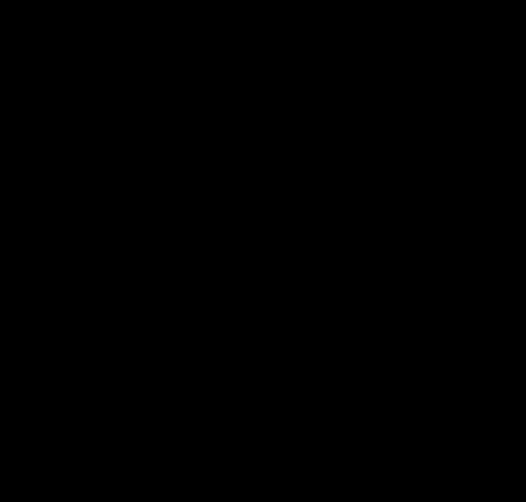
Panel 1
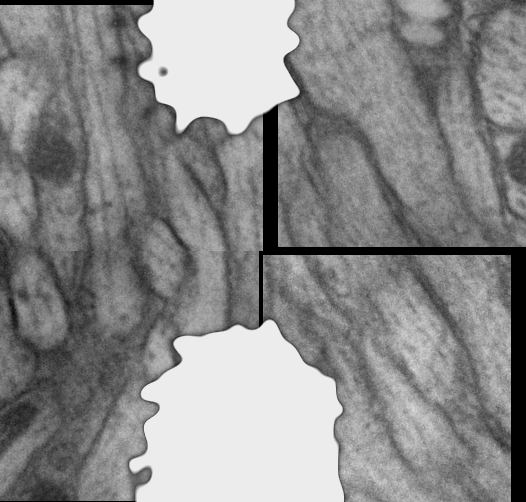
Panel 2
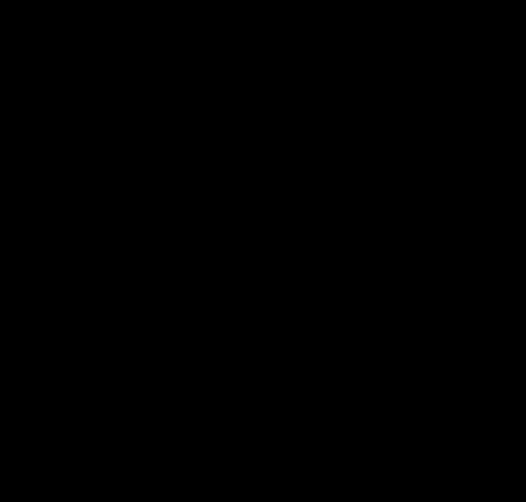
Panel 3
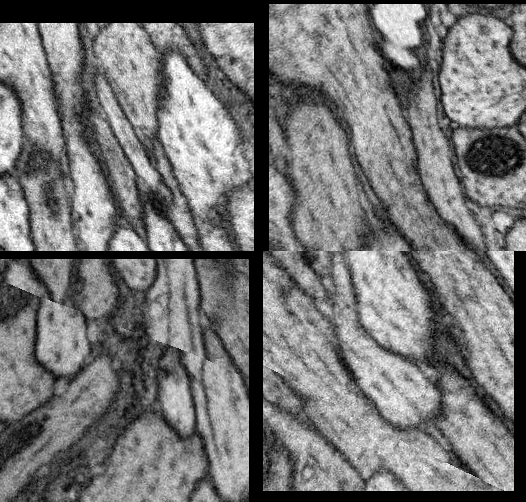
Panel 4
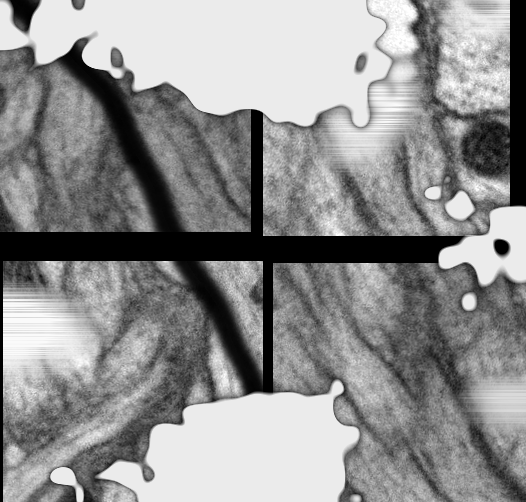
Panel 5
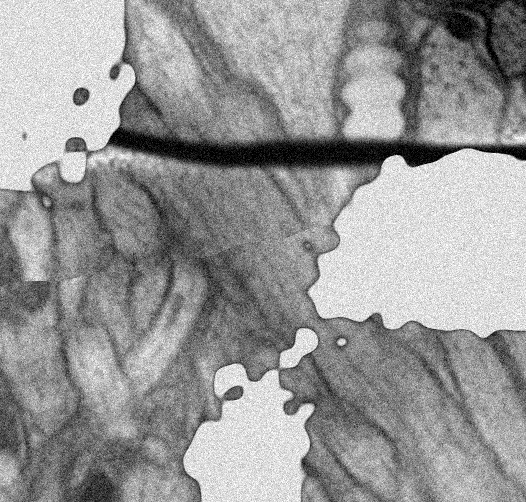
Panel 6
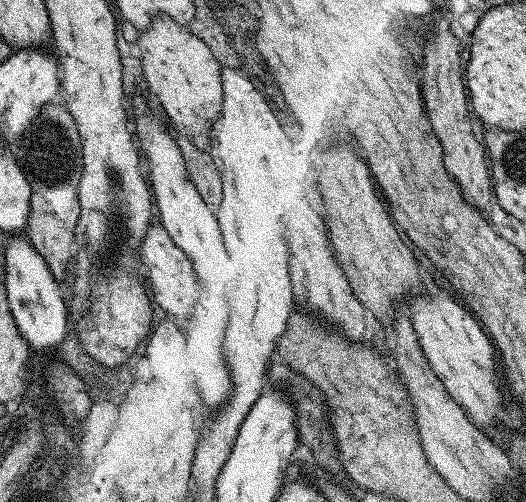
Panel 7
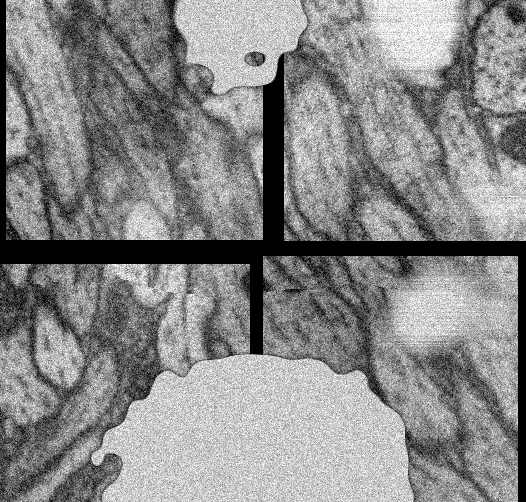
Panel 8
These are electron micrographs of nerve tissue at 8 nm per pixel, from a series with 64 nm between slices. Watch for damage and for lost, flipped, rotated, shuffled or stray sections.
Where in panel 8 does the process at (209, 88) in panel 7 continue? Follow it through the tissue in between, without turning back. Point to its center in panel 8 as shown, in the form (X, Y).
(138, 15)

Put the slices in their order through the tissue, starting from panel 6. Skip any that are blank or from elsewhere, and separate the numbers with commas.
6, 5, 8, 4, 2, 7

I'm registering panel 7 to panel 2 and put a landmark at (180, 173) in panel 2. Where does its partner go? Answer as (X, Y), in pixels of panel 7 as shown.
(177, 176)

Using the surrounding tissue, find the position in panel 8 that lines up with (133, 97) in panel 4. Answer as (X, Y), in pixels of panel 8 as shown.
(157, 65)

